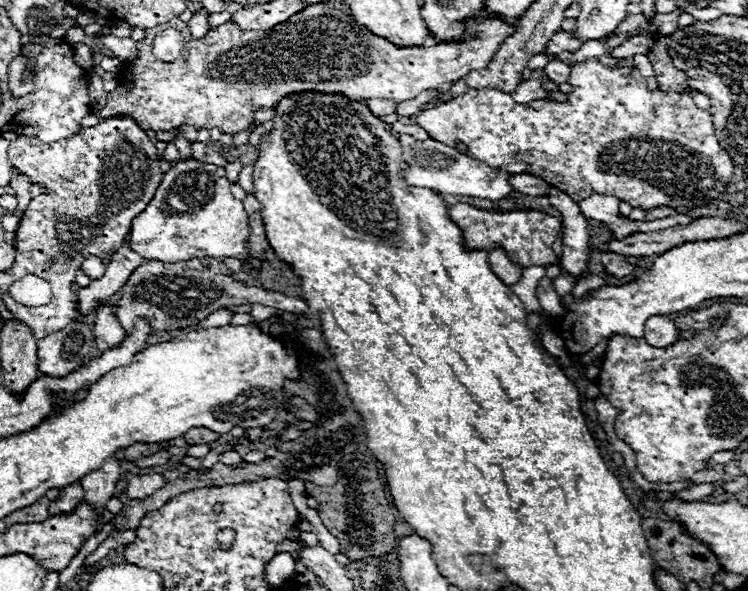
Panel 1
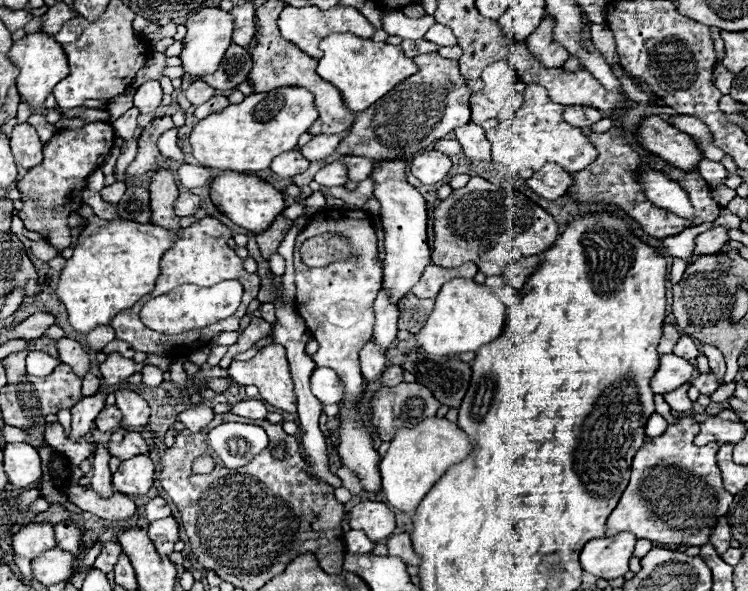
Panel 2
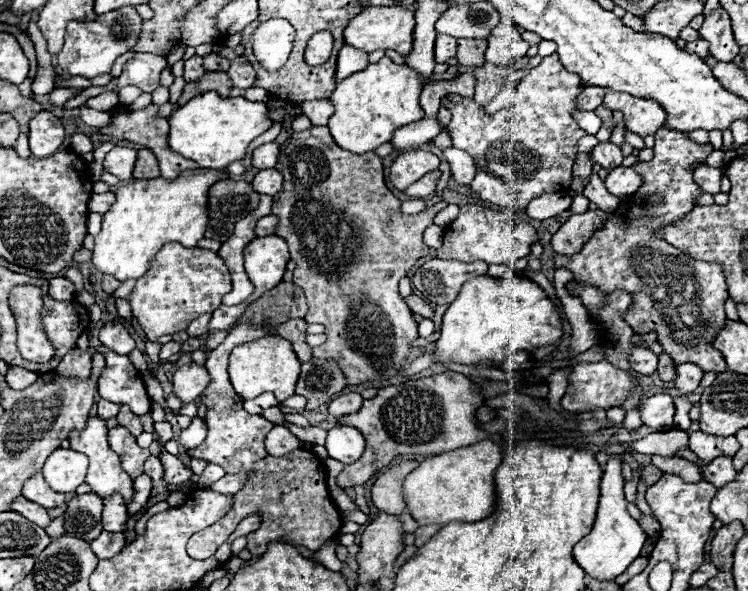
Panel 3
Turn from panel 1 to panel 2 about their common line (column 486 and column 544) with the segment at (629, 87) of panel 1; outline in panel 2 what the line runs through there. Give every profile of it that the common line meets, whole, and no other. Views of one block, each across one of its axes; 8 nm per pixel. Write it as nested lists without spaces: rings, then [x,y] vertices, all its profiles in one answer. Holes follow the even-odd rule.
[[[528,86],[524,90],[524,104],[516,112],[514,120],[500,122],[496,128],[486,132],[486,138],[492,142],[492,160],[504,164],[510,172],[520,172],[530,168],[532,172],[540,170],[544,164],[554,162],[566,168],[568,172],[580,172],[592,160],[596,160],[598,152],[588,144],[588,138],[582,134],[580,128],[574,128],[564,122],[564,104],[556,104],[548,98],[546,88],[542,86]],[[522,160],[522,162],[520,162]],[[556,160],[586,160],[586,162],[556,162]]]

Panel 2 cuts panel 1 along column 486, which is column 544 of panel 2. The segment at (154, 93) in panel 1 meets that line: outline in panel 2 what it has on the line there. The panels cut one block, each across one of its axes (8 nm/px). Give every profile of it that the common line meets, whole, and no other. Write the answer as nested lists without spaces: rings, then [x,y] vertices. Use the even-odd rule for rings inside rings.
[[[544,18],[540,26],[528,36],[528,50],[546,66],[546,68],[558,68],[568,60],[568,52],[564,52],[562,44],[556,44],[552,40],[552,20]]]

